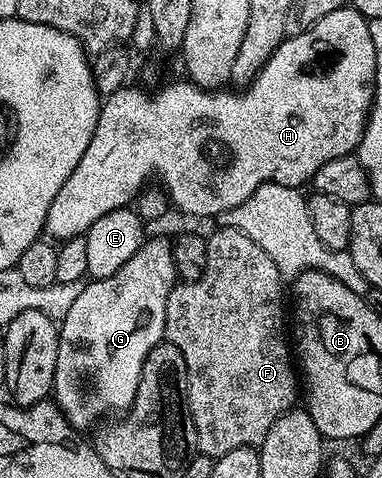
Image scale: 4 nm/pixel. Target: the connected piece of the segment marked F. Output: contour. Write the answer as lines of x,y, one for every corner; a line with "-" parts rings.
221,226
213,236
209,235
207,242
204,273
201,274
197,280
186,280
177,283
176,287
170,290
170,294
166,298
164,335
167,343
178,346
182,358
186,362
188,409
194,422
196,446
199,455
215,458
222,454
230,454
230,450
256,448
264,441
266,434
270,434
270,426
274,426
277,418
279,418
283,412
293,411
295,404
292,403
296,400
296,392
298,396
298,372
294,367
293,357
292,360
288,357
288,348
290,352
289,341
288,344
284,341
284,300
286,304
286,284
281,277
278,266
274,266
274,262
270,262
270,254
266,254
266,250
262,250
262,246
250,242
250,238
246,238
246,234
242,234
236,228
229,228
227,226

